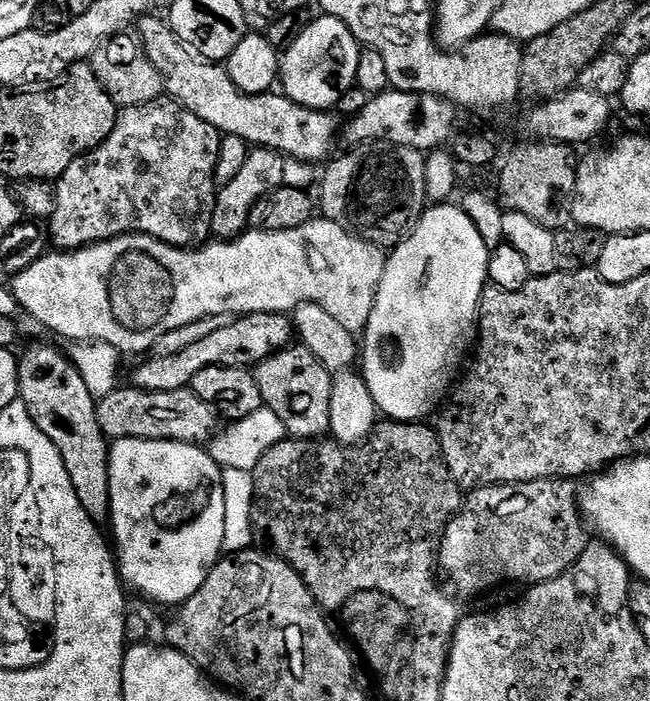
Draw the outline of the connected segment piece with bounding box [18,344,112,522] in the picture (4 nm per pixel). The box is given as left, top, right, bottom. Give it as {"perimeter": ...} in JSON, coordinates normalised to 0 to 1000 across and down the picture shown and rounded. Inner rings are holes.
{"perimeter":[[[55,491],[43,496],[28,514],[31,528],[31,563],[46,593],[89,636],[89,648],[95,648],[95,659],[102,659],[102,676],[108,676],[108,688],[114,688],[114,699],[120,705],[120,716],[149,745],[168,740],[172,722],[169,719],[169,629],[162,622],[157,608],[151,608],[148,589],[149,566],[138,562],[126,534],[112,521],[103,506],[98,508],[86,496],[74,491]]]}

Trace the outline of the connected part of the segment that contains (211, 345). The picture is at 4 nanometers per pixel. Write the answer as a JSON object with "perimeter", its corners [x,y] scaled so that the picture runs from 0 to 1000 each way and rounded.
{"perimeter":[[[386,445],[383,451],[365,454],[360,465],[346,465],[342,471],[329,471],[329,476],[317,476],[317,482],[305,482],[298,494],[286,494],[286,499],[274,499],[274,505],[242,506],[240,514],[212,521],[202,546],[220,559],[280,556],[294,549],[309,528],[323,522],[386,526],[423,502],[445,495],[451,489],[449,479],[452,485],[452,462],[438,447]]]}

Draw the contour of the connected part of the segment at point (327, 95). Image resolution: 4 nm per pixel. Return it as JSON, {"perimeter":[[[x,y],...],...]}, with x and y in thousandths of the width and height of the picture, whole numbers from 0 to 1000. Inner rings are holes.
{"perimeter":[[[494,21],[475,33],[471,49],[434,80],[434,131],[454,148],[488,157],[515,155],[526,134],[543,126],[555,64],[518,23]]]}

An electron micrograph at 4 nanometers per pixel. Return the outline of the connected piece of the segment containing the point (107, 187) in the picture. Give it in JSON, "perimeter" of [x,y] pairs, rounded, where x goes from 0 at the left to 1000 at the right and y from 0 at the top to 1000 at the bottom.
{"perimeter":[[[248,140],[234,148],[220,148],[205,154],[183,155],[175,185],[151,210],[138,214],[131,223],[123,223],[85,258],[86,264],[86,292],[83,305],[77,315],[80,324],[78,352],[86,357],[115,357],[134,354],[138,348],[155,348],[158,342],[174,342],[183,337],[235,337],[240,342],[255,345],[269,354],[294,354],[308,351],[326,337],[326,312],[329,311],[329,294],[332,292],[332,275],[335,264],[332,261],[332,238],[335,237],[335,214],[342,191],[323,174],[311,174],[305,163],[298,163],[289,154],[282,154],[263,140]]]}

